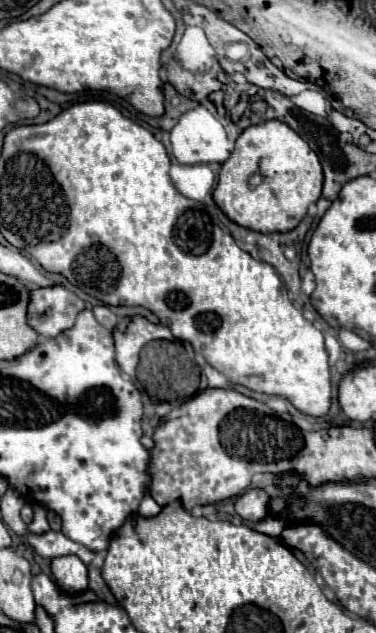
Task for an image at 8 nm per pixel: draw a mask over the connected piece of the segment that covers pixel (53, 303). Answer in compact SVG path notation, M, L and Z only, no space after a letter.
M62 284L30 290L28 326L42 338L58 336L72 328L76 314L82 310L82 300Z

